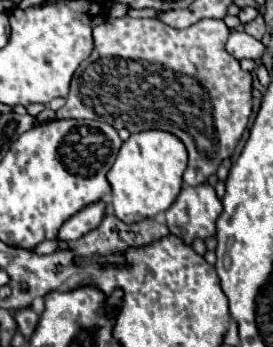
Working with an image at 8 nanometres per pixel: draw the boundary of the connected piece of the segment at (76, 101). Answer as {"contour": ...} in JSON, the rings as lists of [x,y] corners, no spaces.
{"contour":[[[108,19],[92,27],[94,49],[84,59],[70,83],[68,101],[56,111],[58,119],[98,119],[116,131],[126,127],[130,133],[144,129],[164,129],[174,133],[188,149],[190,161],[184,171],[184,183],[196,187],[214,175],[224,159],[228,159],[252,113],[252,75],[224,49],[230,29],[220,19],[202,19],[186,29],[174,29],[156,19]]]}

